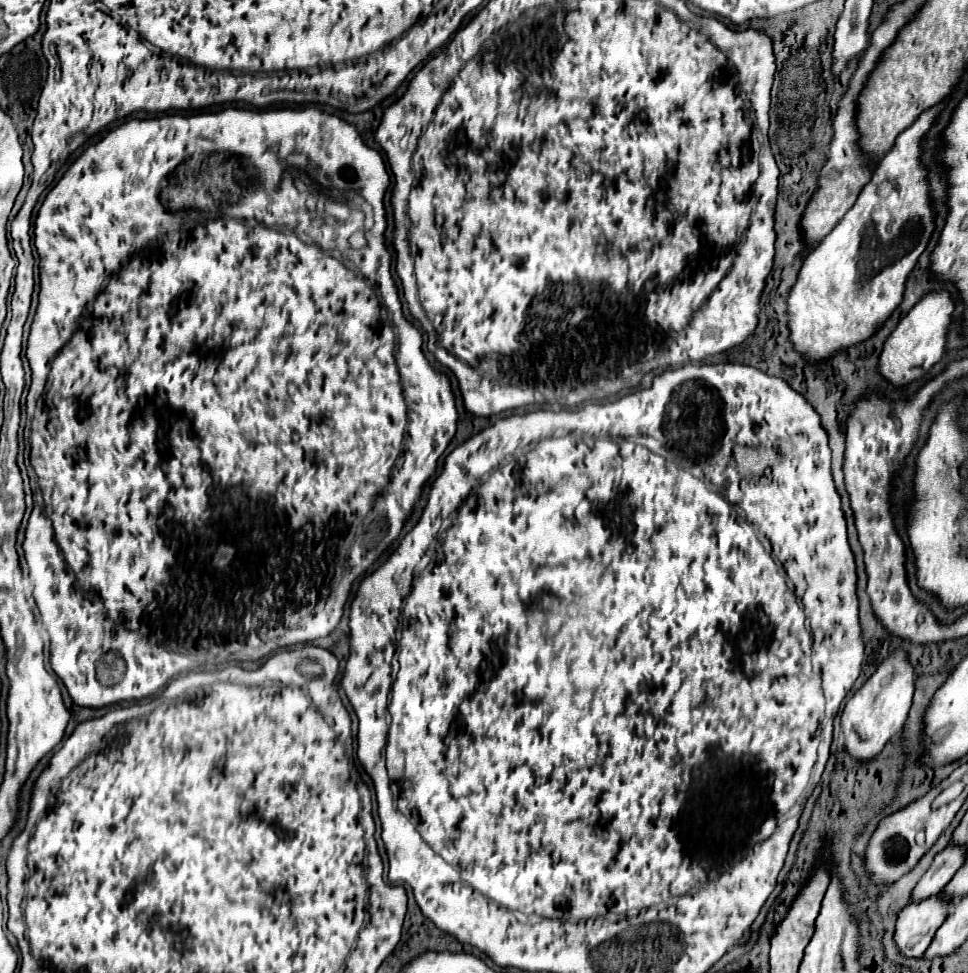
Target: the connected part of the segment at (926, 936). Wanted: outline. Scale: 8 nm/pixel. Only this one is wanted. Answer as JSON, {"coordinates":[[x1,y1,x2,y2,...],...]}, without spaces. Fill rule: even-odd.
{"coordinates":[[940,893,904,907,896,921,896,945,902,955,922,957,934,933,948,917,950,901]]}

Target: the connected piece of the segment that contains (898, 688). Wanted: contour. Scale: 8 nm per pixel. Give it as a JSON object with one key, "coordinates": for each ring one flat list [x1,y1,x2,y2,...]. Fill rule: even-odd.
{"coordinates":[[904,649,892,651,874,671,874,675,854,693,842,713,842,729,846,737,846,749,858,759,876,757,884,745,896,737,908,717,914,695,914,665]]}

